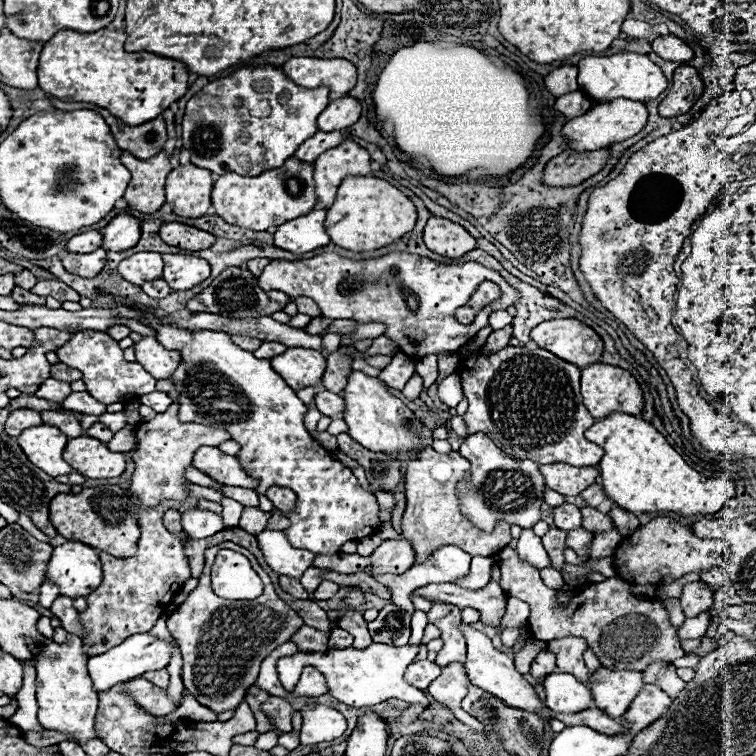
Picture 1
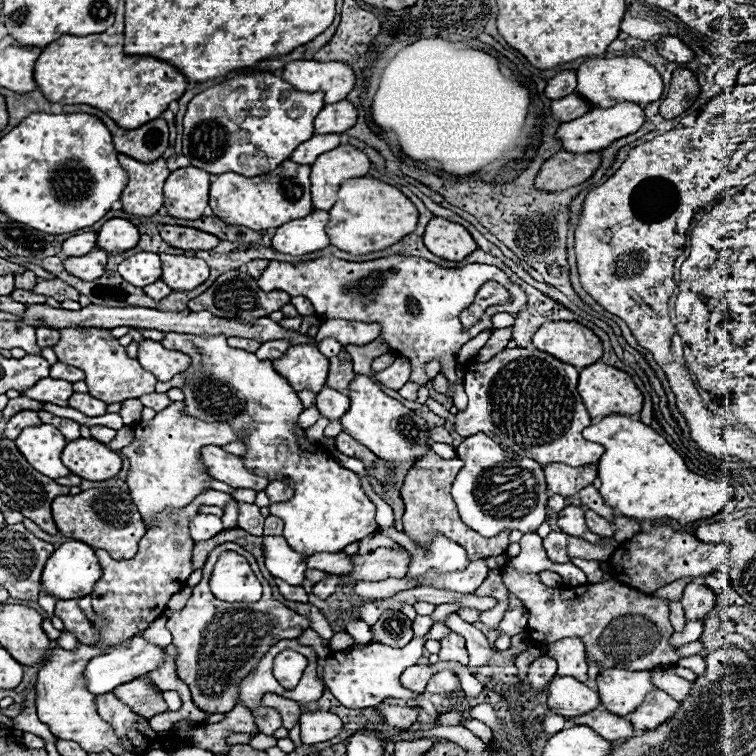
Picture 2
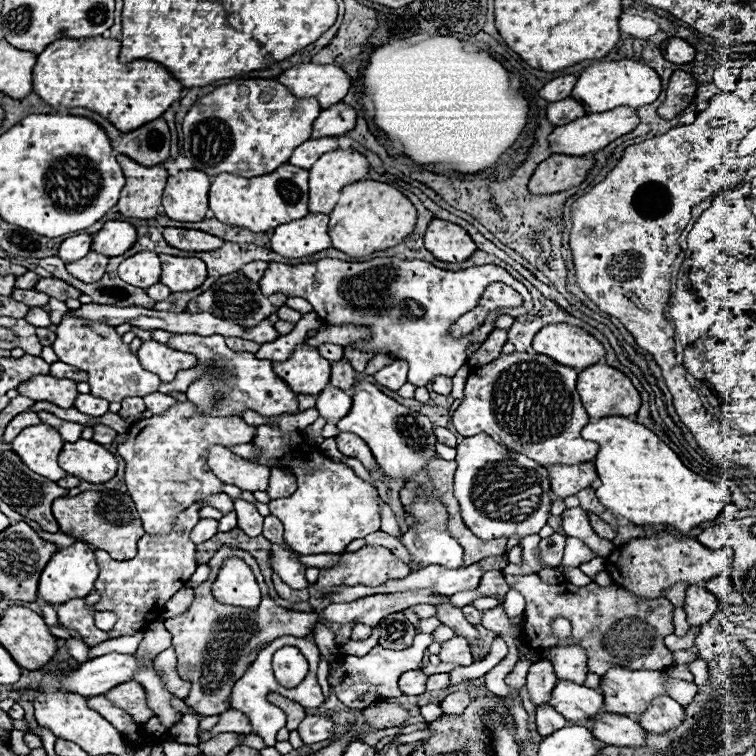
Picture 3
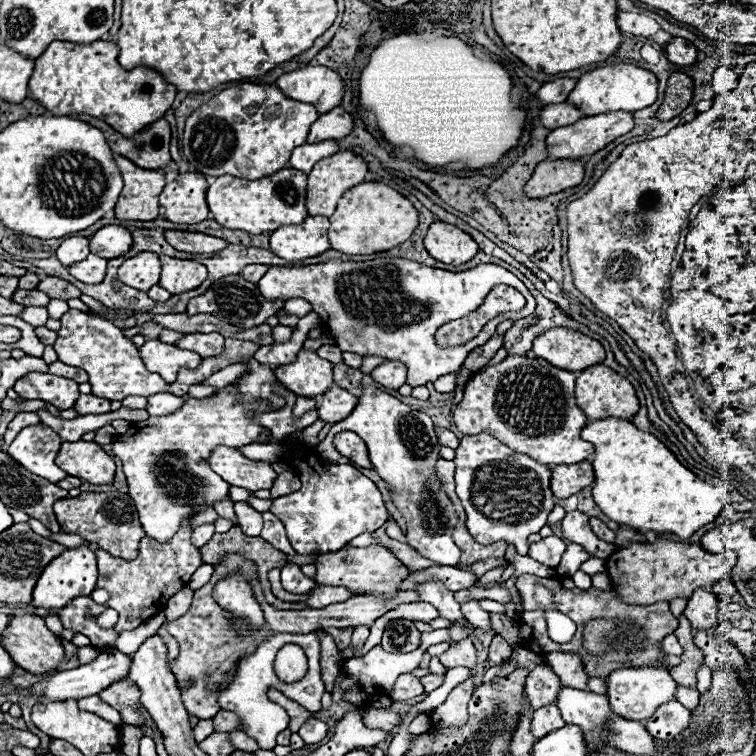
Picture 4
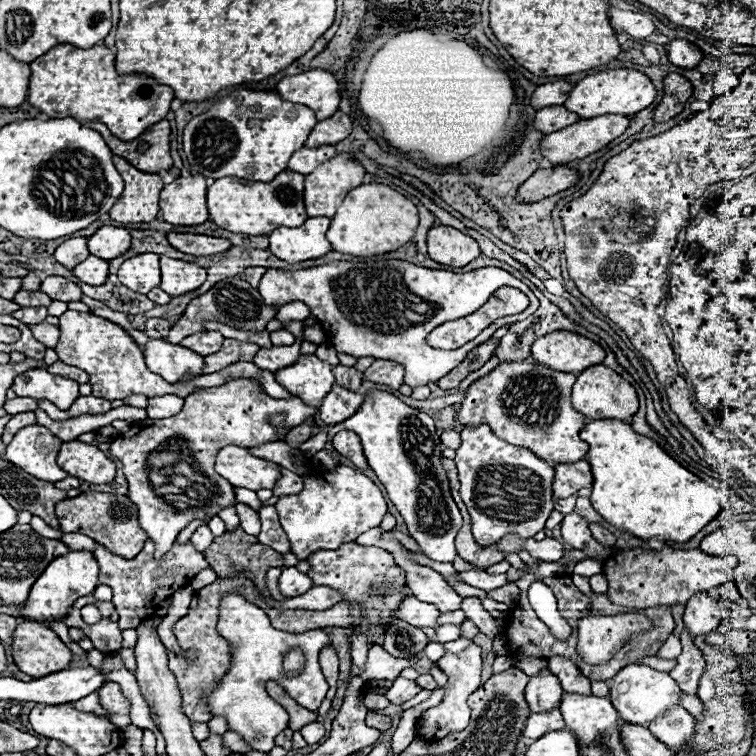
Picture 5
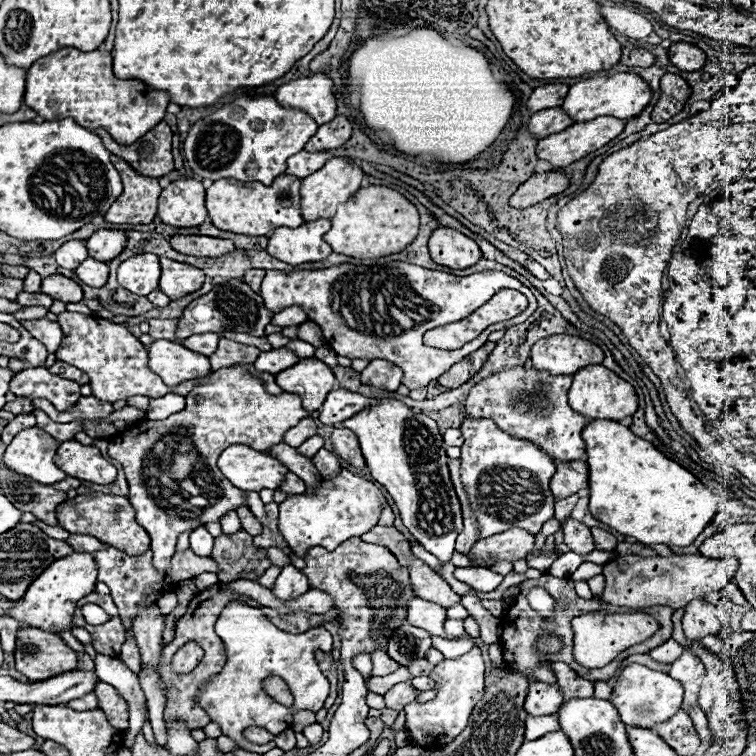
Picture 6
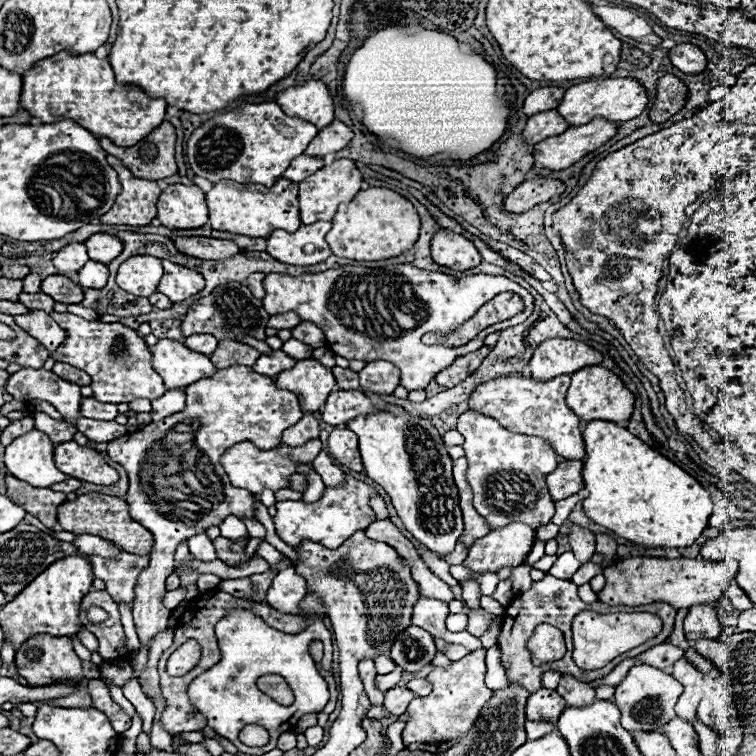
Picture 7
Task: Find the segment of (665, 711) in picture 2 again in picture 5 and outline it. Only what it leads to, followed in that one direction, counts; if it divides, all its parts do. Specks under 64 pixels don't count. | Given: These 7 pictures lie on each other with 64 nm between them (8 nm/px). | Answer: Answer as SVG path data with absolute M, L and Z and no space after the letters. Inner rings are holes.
M680 704L668 708L656 720L648 724L650 732L670 748L678 748L694 736L694 716L688 714Z

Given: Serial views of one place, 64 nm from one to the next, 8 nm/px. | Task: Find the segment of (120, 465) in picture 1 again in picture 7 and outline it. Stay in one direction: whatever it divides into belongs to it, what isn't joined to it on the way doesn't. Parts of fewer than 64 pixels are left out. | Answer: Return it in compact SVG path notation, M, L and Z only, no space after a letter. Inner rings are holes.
M74 440L56 446L54 462L58 470L82 482L92 482L100 486L110 486L118 482L118 472L106 464L100 452L88 446L78 446Z

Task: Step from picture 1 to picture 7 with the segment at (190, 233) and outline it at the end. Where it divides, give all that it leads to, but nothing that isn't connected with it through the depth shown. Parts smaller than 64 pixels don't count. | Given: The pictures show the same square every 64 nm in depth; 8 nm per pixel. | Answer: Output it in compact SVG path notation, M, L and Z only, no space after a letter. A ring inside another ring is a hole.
M178 236L174 240L174 246L178 252L202 260L224 260L240 252L240 248L232 240L218 240L206 236L188 236L188 238Z

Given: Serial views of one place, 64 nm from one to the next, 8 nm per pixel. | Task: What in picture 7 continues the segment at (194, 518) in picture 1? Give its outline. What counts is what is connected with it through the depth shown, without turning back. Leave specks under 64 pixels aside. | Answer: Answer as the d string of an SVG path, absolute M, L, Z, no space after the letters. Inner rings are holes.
M206 532L196 534L196 536L190 536L188 538L188 546L190 546L190 552L198 560L216 560L216 552L214 552L212 540L206 536Z

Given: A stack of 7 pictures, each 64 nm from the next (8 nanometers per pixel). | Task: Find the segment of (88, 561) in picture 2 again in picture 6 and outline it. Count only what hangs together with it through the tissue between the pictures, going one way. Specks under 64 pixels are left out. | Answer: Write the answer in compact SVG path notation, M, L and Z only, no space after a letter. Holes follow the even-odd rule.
M72 552L56 562L52 562L28 588L24 600L14 602L14 608L6 616L14 616L22 626L36 626L44 628L46 632L60 632L72 628L72 614L76 610L76 602L88 596L96 584L96 562L92 554L86 552Z

